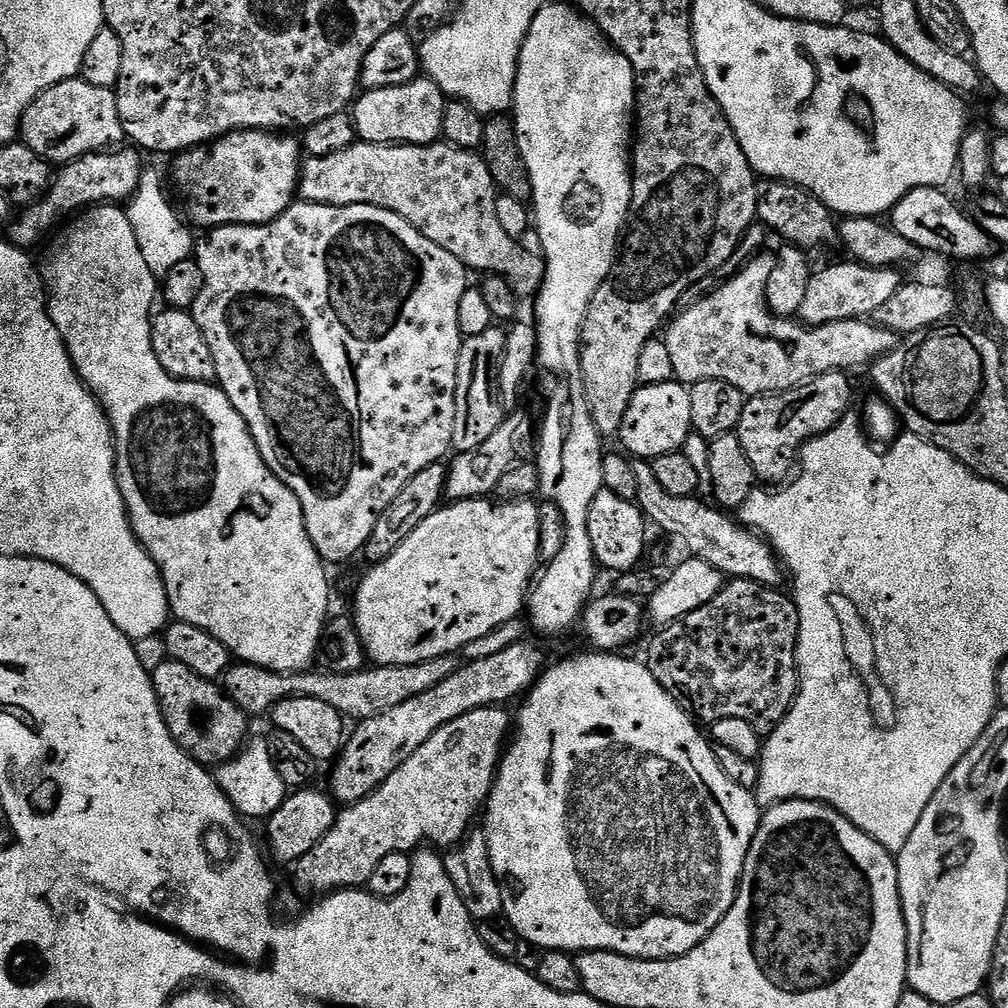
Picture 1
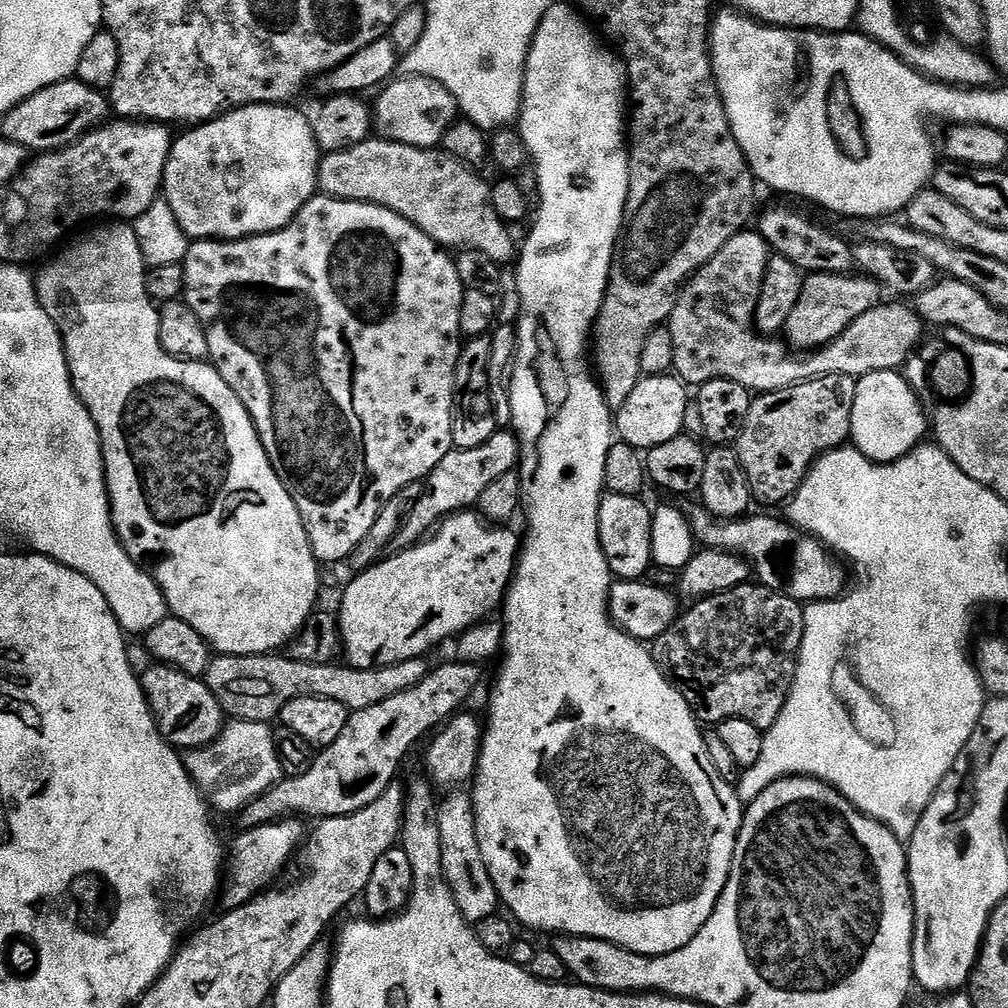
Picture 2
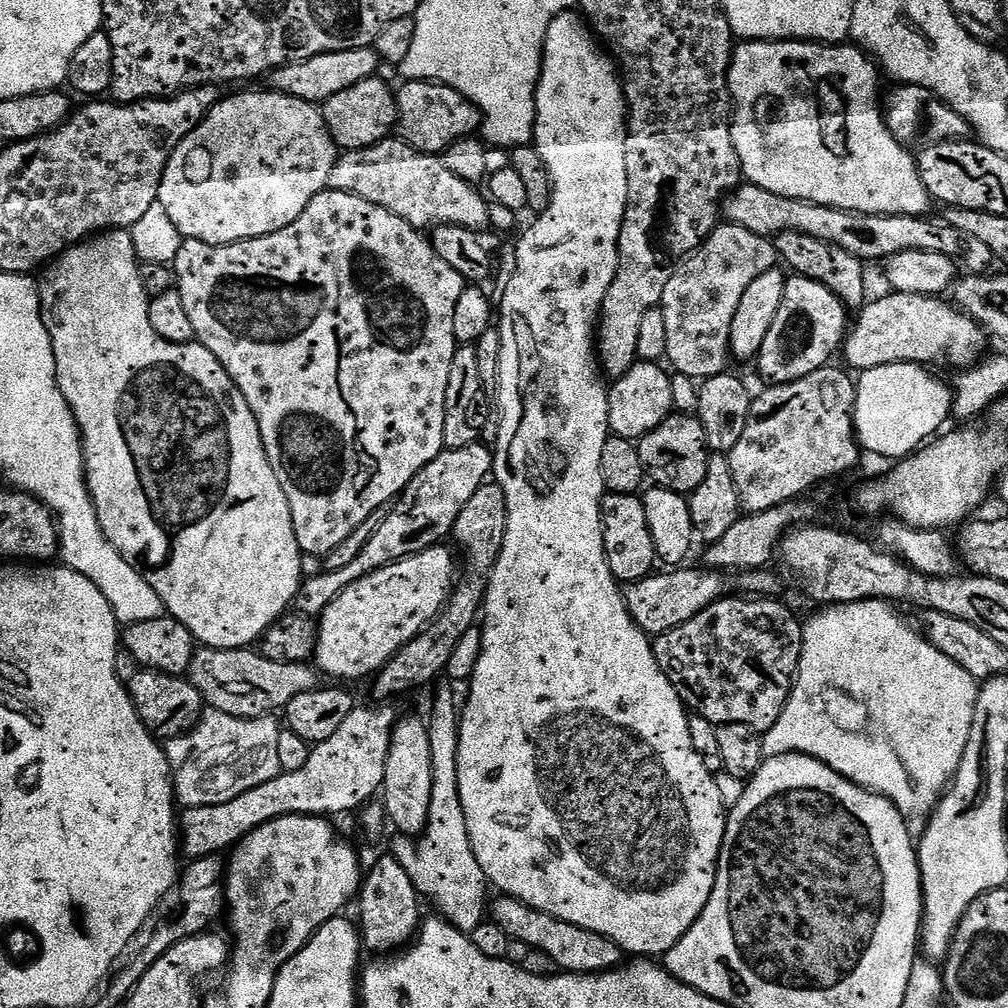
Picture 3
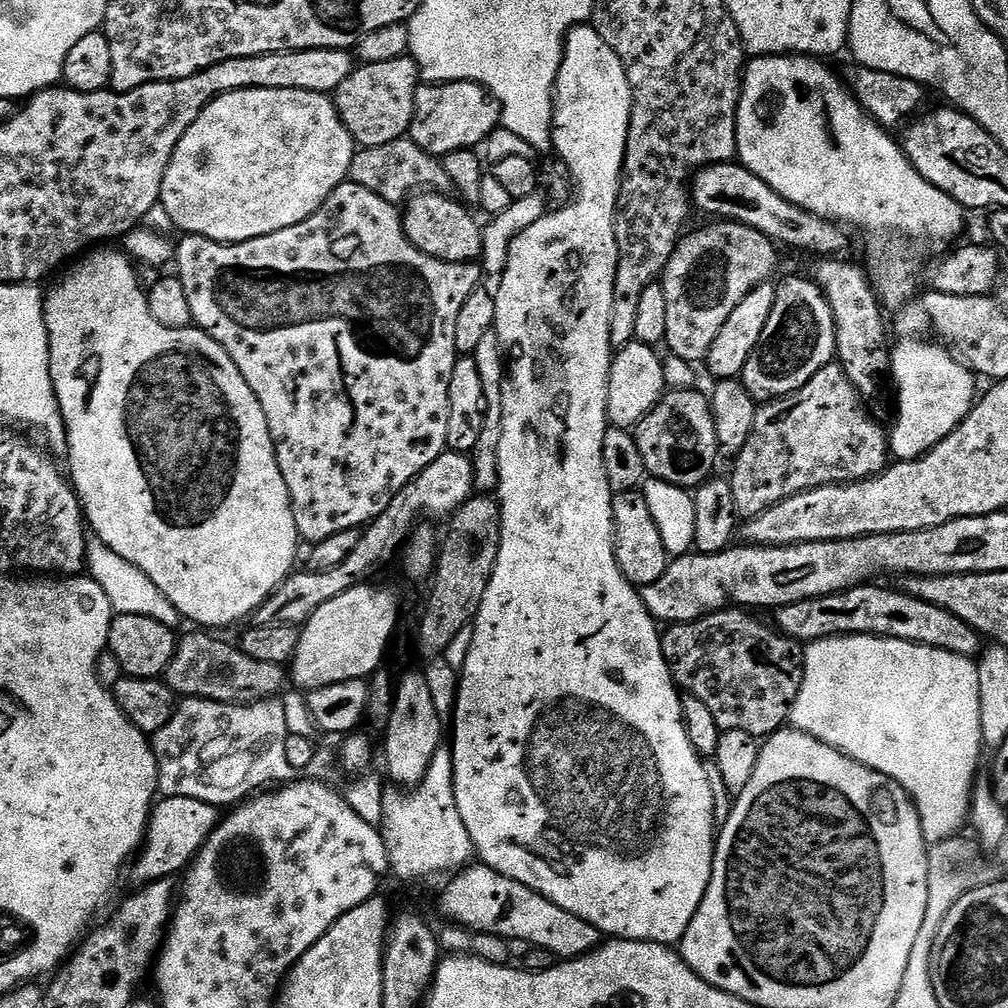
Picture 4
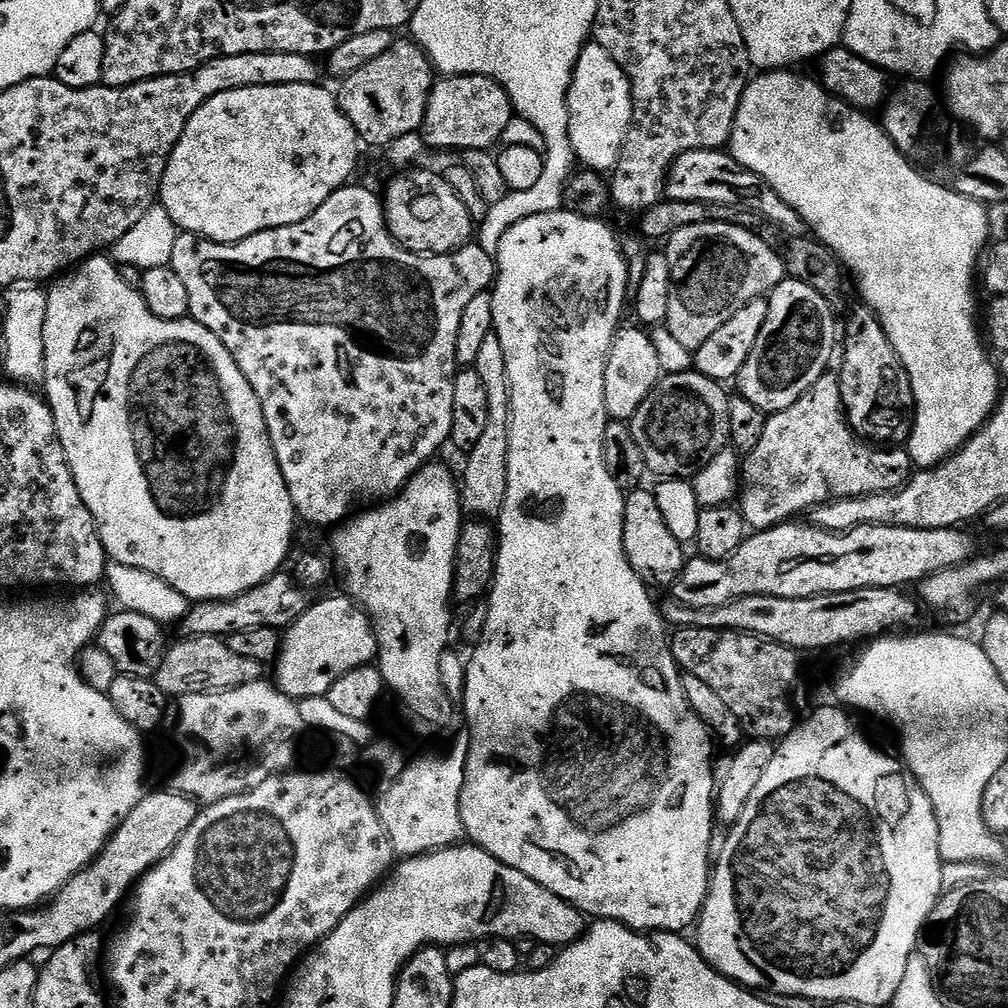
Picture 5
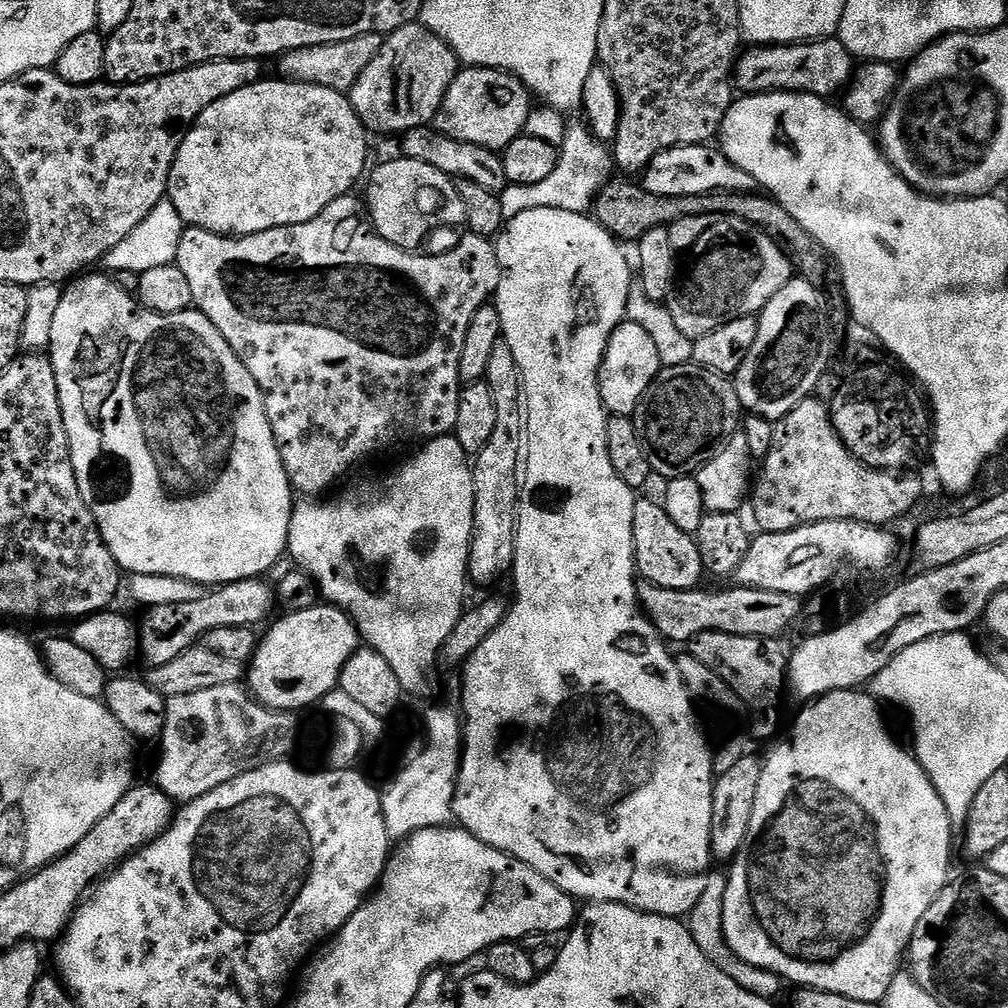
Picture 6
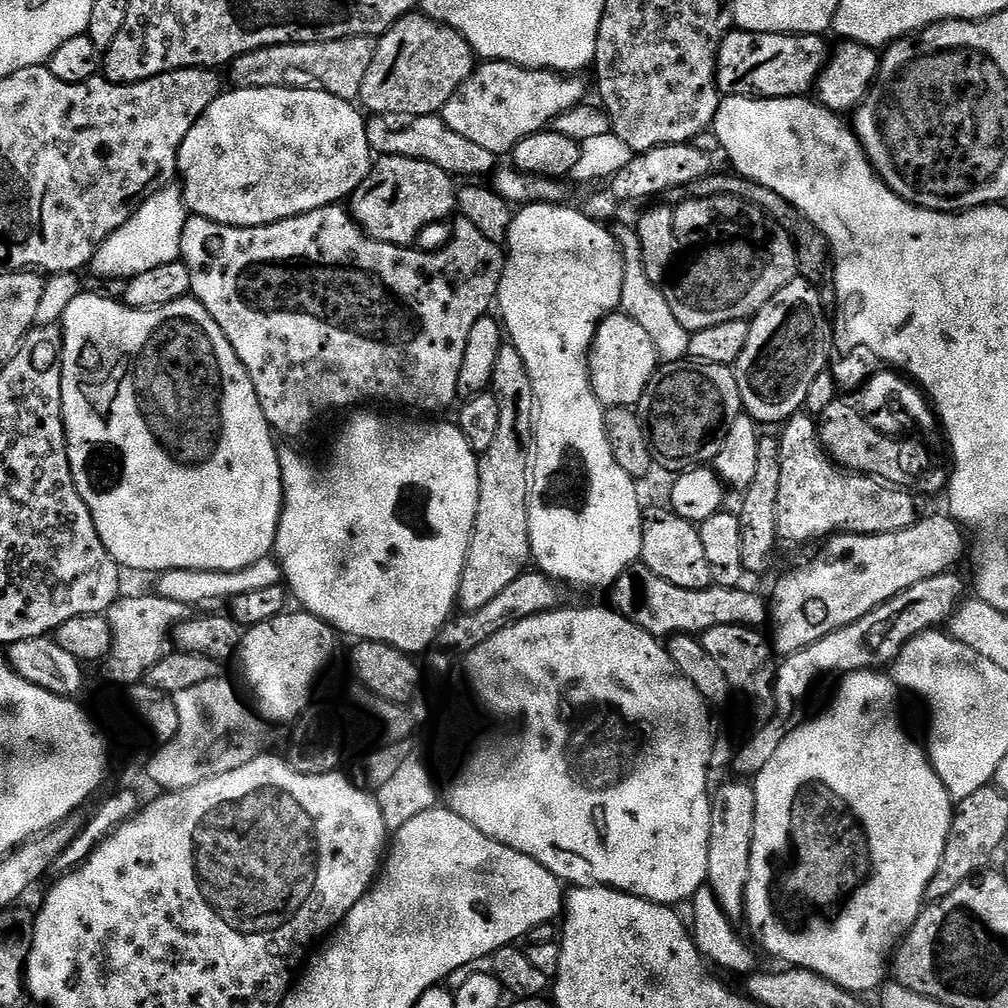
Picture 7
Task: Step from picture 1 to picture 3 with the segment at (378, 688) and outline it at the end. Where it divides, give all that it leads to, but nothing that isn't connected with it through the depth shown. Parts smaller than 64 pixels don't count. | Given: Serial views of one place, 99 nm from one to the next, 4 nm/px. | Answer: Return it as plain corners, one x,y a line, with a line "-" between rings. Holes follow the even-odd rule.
197,647
194,658
190,662
186,679
198,690
201,701
211,710
222,710
222,714
234,714
247,720
255,716
272,716
276,711
287,709
298,694
313,692
318,687
318,672
311,663
287,664
286,662
270,662
270,658
260,655
252,648
205,648

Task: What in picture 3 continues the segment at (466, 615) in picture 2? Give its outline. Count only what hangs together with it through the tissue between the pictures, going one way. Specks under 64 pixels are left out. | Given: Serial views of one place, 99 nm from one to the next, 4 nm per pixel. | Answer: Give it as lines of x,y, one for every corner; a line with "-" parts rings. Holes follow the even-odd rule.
448,546
427,548
417,556
407,556
396,564
386,566
358,582
354,586
346,586
330,606
318,618
320,633
316,643
314,664
321,673
328,676
337,676
337,681
360,680
363,676
375,677
383,668
384,663
394,655
399,648
419,634
438,613
443,612
449,595
458,580
458,560
452,557
453,549

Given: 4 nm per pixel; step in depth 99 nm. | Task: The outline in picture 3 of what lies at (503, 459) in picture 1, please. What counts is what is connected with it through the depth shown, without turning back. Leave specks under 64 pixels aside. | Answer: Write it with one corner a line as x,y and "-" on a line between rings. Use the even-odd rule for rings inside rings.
484,442
461,448
445,448
438,454
438,458
434,458
434,462
430,462
430,466
422,466
422,470
414,474
412,481
388,508
386,522
382,522
382,526
374,530
374,538
366,542
366,547
358,554
358,558
354,558
354,562
342,566
342,570
320,570
317,571
317,576
303,577
300,595
296,597
294,605
295,611
319,618
326,606
330,606
330,602
334,602
334,598
338,598
338,594
346,590
346,586
354,586
354,582
386,566
405,560
407,556
417,556
422,550
435,548
441,542
447,541
466,502
470,502
478,486
489,483
493,475
493,459
493,449

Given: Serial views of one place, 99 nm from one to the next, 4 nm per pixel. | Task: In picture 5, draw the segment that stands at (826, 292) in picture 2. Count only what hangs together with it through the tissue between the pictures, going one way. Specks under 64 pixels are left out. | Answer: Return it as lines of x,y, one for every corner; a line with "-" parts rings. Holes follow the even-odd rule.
786,278
767,301
766,322
762,334
758,334
758,342
754,342
754,350
750,350
746,366
740,371
738,392
754,402
758,410
771,414
794,406
829,371
832,351
838,348
838,324
836,328
834,310
826,298
818,290
810,290
806,282

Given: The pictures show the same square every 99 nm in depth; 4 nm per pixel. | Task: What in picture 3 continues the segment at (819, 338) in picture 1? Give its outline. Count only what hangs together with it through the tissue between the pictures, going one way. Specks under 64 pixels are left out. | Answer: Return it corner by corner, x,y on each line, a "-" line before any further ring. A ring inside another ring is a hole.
721,223
708,236
708,239
687,257
676,269
674,278
666,282
666,290
662,294
659,307
666,318
666,360
672,363
675,371
689,376
692,380
703,382
722,374
729,367
730,334
734,314
738,310
738,302
742,302
742,294
750,287
750,282
758,278
758,274
766,274
766,270
777,267
778,257
776,245
769,237
759,236
737,224
-
894,291
887,295
873,304
865,303
860,318
857,322
855,319
854,327
847,333
842,356
844,352
849,369
867,370
891,364
932,366
935,360
949,360
956,370
963,370
980,363
989,351
990,337
984,327
958,308
943,304
943,299

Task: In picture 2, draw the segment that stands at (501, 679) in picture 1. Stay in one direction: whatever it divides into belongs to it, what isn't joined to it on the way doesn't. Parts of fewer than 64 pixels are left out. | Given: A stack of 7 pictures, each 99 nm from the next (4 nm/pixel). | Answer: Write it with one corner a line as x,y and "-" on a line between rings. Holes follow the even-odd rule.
455,662
456,664
440,664
433,667
418,682
418,686
410,686
410,690
402,690
402,694
394,694
394,698
386,698
386,702
378,702
378,706
366,706
366,710
358,710
349,715
346,730
338,734
338,738
328,748
321,748
315,753
315,760
300,777
289,776
275,784
265,796
254,798
238,814
241,829
253,828
269,824
285,818
323,818
326,816
345,816
354,814
370,802
377,800
386,789
397,779
396,771
400,763
412,752
412,747
429,734
435,733
445,722
461,711
460,708
476,692
480,684
481,665

